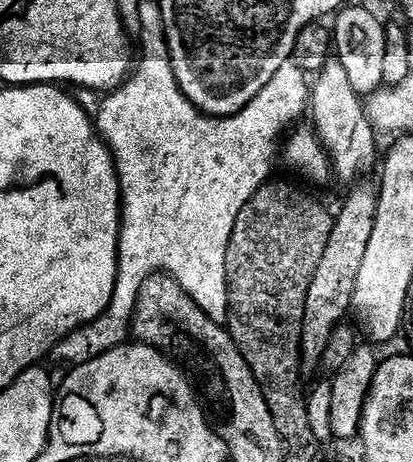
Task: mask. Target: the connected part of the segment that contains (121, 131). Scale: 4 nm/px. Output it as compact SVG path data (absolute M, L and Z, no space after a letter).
M153 19L149 25L149 41L145 41L141 45L141 62L138 65L136 62L131 76L124 85L106 92L102 96L105 98L101 101L101 110L98 111L97 117L95 113L96 132L103 138L104 144L108 145L109 152L113 155L113 164L117 167L117 178L121 180L121 244L117 250L117 292L113 294L113 302L107 307L107 311L102 317L95 319L90 325L84 325L81 329L77 329L74 333L69 333L51 350L52 360L57 360L59 364L65 365L64 367L73 367L78 363L88 363L93 358L100 357L108 349L116 349L126 340L125 329L127 333L127 326L131 321L131 310L135 305L134 295L141 290L141 284L146 279L157 274L178 281L185 294L211 320L220 322L221 316L226 316L229 313L229 280L225 274L225 268L227 267L227 251L231 243L235 219L239 219L239 211L243 211L243 207L247 207L249 200L259 192L262 185L266 184L268 177L265 176L273 169L273 156L276 153L278 156L279 153L279 145L276 145L276 141L277 136L281 133L281 128L291 124L292 121L299 120L303 115L306 116L307 110L310 108L311 85L308 80L307 82L305 80L307 80L307 74L290 59L287 63L283 63L283 67L279 67L279 71L275 71L271 83L267 83L267 87L263 87L263 91L259 91L259 95L255 95L255 99L251 99L251 103L247 103L247 107L240 109L234 117L210 117L209 114L196 109L181 90L181 84L177 81L177 76L173 74L173 62L169 60L169 44L165 41L165 28L159 19Z

